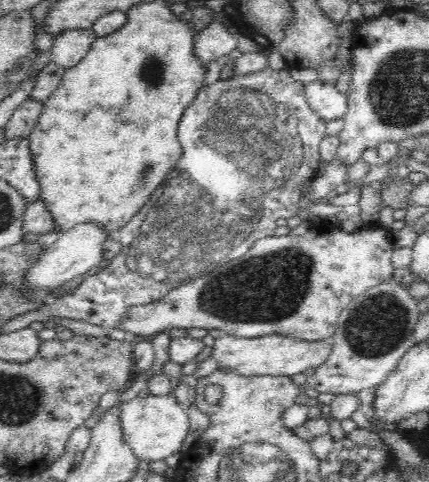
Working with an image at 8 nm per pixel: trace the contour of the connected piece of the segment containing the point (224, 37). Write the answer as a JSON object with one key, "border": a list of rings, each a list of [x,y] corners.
{"border":[[[216,20],[202,32],[196,34],[193,50],[194,56],[200,60],[202,66],[206,66],[219,57],[228,56],[237,47],[236,38]]]}

